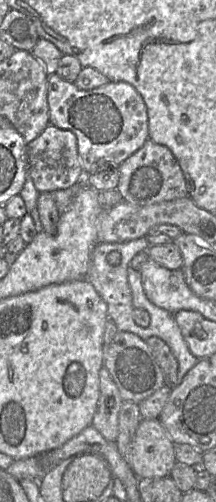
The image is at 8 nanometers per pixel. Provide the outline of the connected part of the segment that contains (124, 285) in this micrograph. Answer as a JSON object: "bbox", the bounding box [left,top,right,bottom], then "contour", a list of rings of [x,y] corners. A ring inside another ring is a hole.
{"bbox":[85,236,156,340],"contour":[[[147,236],[140,237],[135,240],[122,243],[99,243],[95,246],[91,254],[90,266],[85,277],[96,292],[105,301],[108,308],[108,317],[112,319],[118,331],[131,332],[139,336],[142,340],[148,339],[146,336],[156,334],[156,329],[153,330],[153,321],[150,321],[147,330],[138,326],[133,319],[134,306],[132,304],[132,294],[128,283],[128,267],[133,257],[140,251],[147,250],[150,247]],[[113,251],[118,251],[121,254],[121,262],[118,265],[111,265],[108,262],[108,255]]]}

